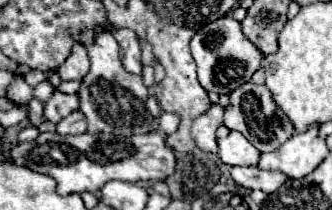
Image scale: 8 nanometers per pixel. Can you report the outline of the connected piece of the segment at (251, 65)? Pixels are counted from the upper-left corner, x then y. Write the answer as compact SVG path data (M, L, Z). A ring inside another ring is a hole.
M232 16L218 18L216 22L210 22L204 28L200 28L190 40L190 50L198 64L200 84L216 94L230 94L240 84L248 82L252 74L260 68L260 60L262 60L258 48L242 34L240 22L236 22Z

